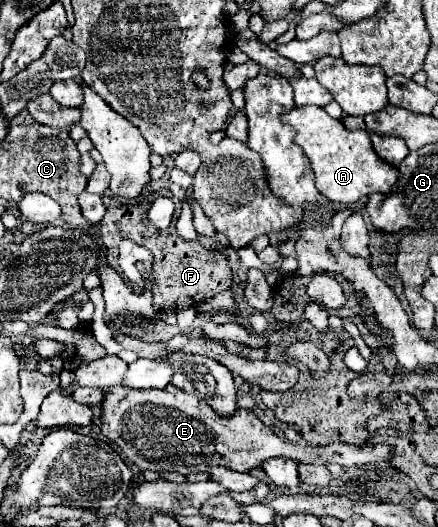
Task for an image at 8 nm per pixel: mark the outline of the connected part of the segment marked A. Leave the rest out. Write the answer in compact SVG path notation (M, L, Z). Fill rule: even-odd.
M296 107L284 115L284 123L296 129L294 143L304 149L316 173L316 189L330 201L354 205L372 193L388 193L398 179L398 167L382 161L370 145L366 131L350 131L340 119L332 119L322 107Z

